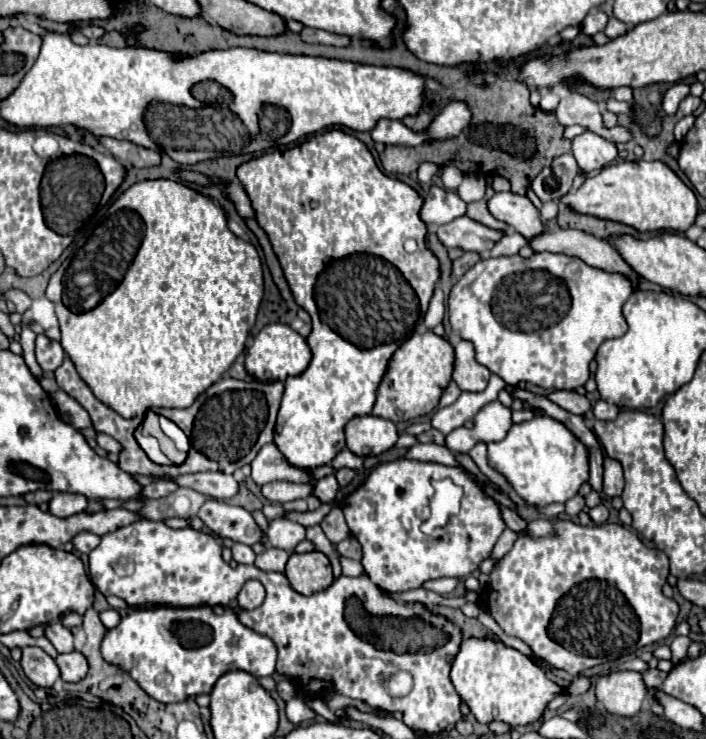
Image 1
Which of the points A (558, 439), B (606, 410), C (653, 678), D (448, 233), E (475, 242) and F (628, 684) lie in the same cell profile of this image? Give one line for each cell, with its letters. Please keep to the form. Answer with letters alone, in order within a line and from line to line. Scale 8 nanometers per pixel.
A
B
C
D E
F

